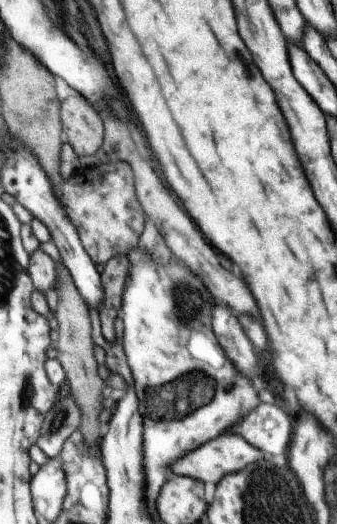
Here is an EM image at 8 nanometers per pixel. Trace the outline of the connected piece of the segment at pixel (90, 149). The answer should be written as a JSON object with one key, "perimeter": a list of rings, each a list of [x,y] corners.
{"perimeter":[[[82,95],[61,101],[60,119],[64,140],[78,156],[96,154],[104,142],[104,122]]]}

